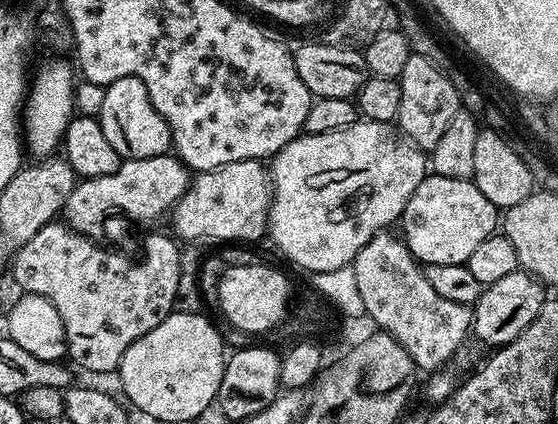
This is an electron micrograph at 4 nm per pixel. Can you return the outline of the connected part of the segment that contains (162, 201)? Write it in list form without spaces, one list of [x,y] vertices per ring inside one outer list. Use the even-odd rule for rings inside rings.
[[[172,153],[151,156],[147,160],[125,160],[111,176],[83,178],[73,187],[63,211],[63,221],[75,232],[96,239],[108,218],[123,217],[130,224],[157,222],[168,215],[189,193],[191,171]]]

